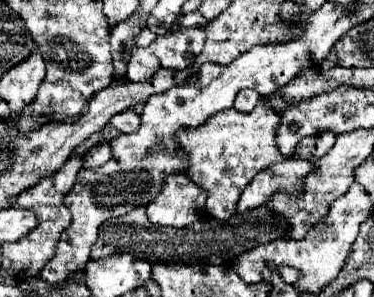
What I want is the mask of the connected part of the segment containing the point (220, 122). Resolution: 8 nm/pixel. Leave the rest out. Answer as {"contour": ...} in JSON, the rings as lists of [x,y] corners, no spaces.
{"contour":[[[259,101],[251,113],[225,109],[201,125],[201,129],[191,129],[185,137],[181,137],[181,141],[185,141],[185,149],[189,149],[189,157],[193,157],[193,173],[187,175],[209,193],[207,211],[215,219],[229,219],[235,215],[237,201],[253,177],[259,171],[287,159],[275,141],[279,123],[281,115],[273,109],[273,105]]]}

